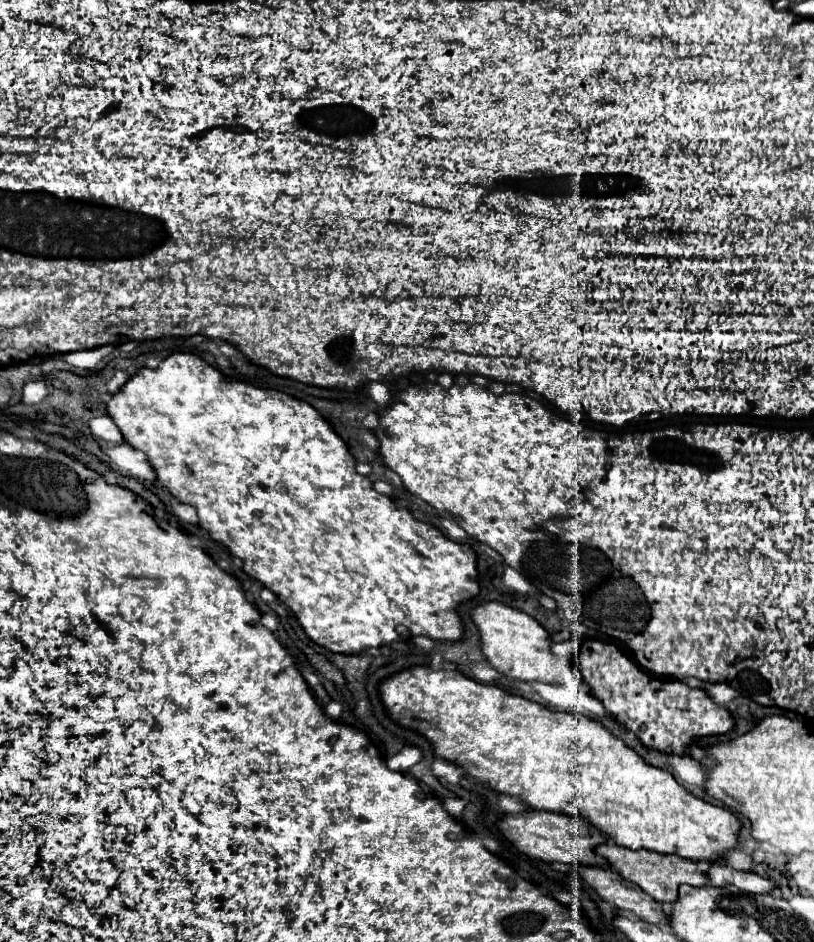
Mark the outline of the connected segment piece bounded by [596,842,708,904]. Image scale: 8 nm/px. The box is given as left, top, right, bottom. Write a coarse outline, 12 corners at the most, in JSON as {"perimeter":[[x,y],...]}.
{"perimeter":[[614,842],[596,854],[660,904],[680,884],[706,886],[694,862],[676,854],[628,850]]}

